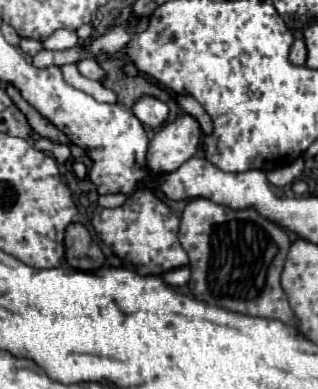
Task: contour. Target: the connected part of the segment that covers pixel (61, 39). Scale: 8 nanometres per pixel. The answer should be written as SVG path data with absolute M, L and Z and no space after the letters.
M58 30L46 40L46 50L68 50L78 44L78 36L72 30Z

